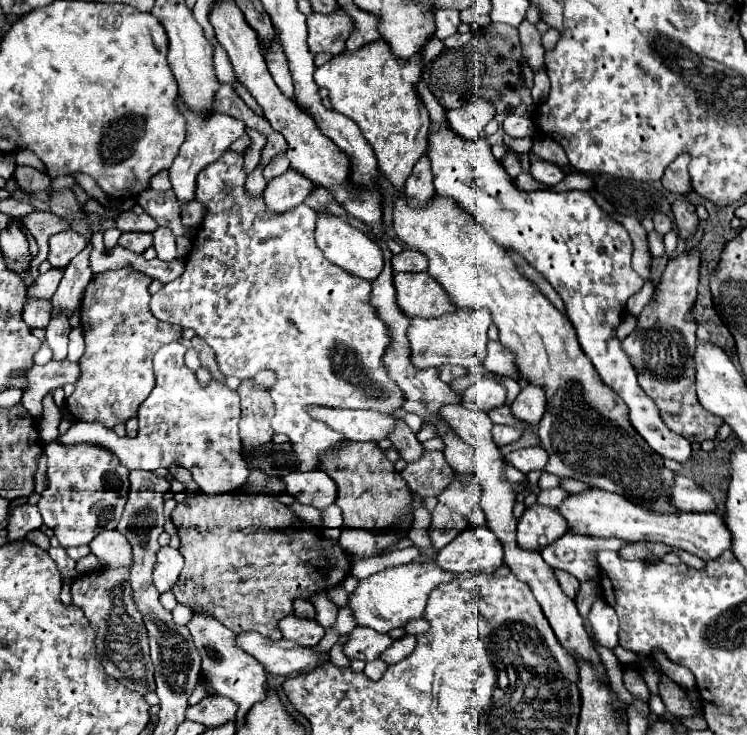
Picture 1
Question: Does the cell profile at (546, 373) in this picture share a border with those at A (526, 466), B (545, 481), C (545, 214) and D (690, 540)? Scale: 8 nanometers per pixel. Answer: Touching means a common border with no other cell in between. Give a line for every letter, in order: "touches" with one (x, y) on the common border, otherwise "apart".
A: touches (547, 454)
B: touches (553, 473)
C: touches (610, 388)
D: touches (632, 501)

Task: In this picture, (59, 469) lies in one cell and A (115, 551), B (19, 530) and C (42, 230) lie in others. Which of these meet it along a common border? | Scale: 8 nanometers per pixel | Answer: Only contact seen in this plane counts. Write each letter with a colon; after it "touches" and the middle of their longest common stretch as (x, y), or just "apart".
A: touches (106, 530)
B: touches (39, 514)
C: apart

